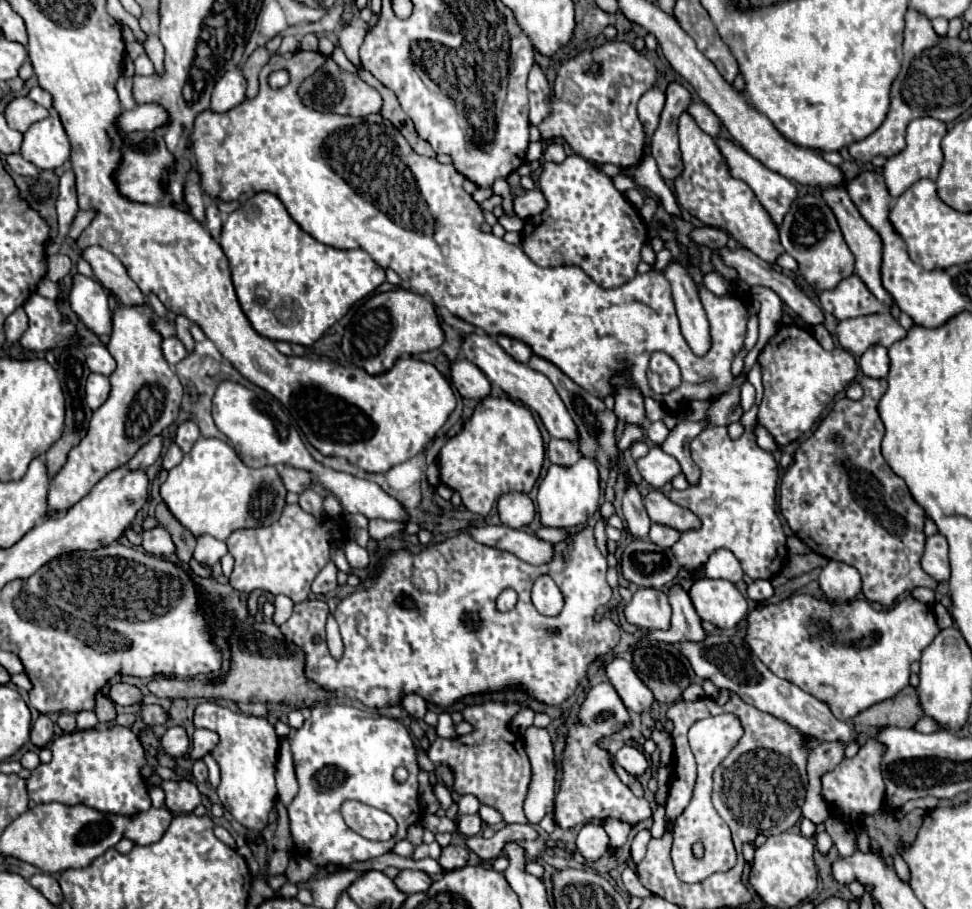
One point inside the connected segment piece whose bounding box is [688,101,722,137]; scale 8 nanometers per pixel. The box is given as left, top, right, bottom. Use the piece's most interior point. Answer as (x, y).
(707, 121)

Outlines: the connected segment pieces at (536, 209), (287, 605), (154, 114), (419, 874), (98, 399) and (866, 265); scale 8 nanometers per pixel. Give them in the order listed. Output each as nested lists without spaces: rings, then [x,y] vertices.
[[[526,191],[522,197],[514,197],[514,211],[520,219],[530,219],[530,215],[540,215],[546,209],[546,197],[542,191]]]
[[[276,595],[274,601],[272,601],[272,605],[274,605],[274,609],[276,609],[272,621],[274,621],[276,625],[282,625],[284,621],[288,621],[288,617],[292,615],[292,607],[294,607],[292,599],[286,597],[286,595]]]
[[[138,105],[132,111],[122,111],[116,119],[116,127],[122,133],[154,131],[168,121],[168,113],[160,105]]]
[[[404,869],[394,877],[394,885],[398,887],[398,891],[402,893],[420,893],[426,891],[432,885],[432,879],[428,873],[424,871],[414,871],[414,869]]]
[[[90,373],[86,381],[86,403],[90,409],[98,409],[110,395],[110,381],[104,375]]]
[[[828,187],[828,189],[822,191],[822,197],[824,197],[824,201],[828,203],[828,207],[834,211],[834,215],[836,215],[836,219],[838,219],[838,225],[840,225],[840,229],[842,229],[842,235],[844,235],[844,239],[846,239],[850,251],[852,251],[854,257],[856,257],[856,273],[858,273],[858,277],[866,283],[866,287],[870,287],[870,291],[874,291],[874,295],[876,295],[878,301],[882,301],[884,305],[892,305],[894,301],[892,301],[890,293],[882,287],[882,281],[880,281],[882,241],[880,241],[878,233],[862,219],[862,215],[860,215],[858,209],[854,207],[854,203],[852,203],[852,199],[848,197],[848,193],[846,193],[844,187]]]

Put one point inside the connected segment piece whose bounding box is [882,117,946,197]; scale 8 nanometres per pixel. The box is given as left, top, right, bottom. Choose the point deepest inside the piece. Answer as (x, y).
(922, 158)

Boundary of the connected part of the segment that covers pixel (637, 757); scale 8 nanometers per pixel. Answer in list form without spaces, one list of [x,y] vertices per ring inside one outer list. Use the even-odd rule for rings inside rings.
[[[624,745],[616,755],[614,761],[624,767],[630,775],[642,775],[648,769],[648,761],[644,757],[644,753],[640,753],[636,747]]]

